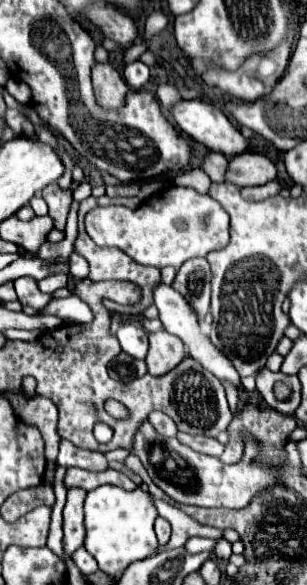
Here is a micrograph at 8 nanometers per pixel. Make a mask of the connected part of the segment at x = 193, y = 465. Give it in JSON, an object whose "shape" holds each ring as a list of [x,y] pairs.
{"shape":[[[149,420],[141,424],[137,436],[133,440],[133,454],[143,462],[153,482],[175,502],[193,504],[193,506],[215,506],[215,508],[243,508],[251,502],[251,498],[259,492],[273,486],[271,470],[263,468],[255,462],[259,454],[255,442],[251,438],[245,440],[245,456],[239,464],[223,464],[213,456],[203,456],[189,446],[181,444],[177,438],[163,438],[153,430]]]}

